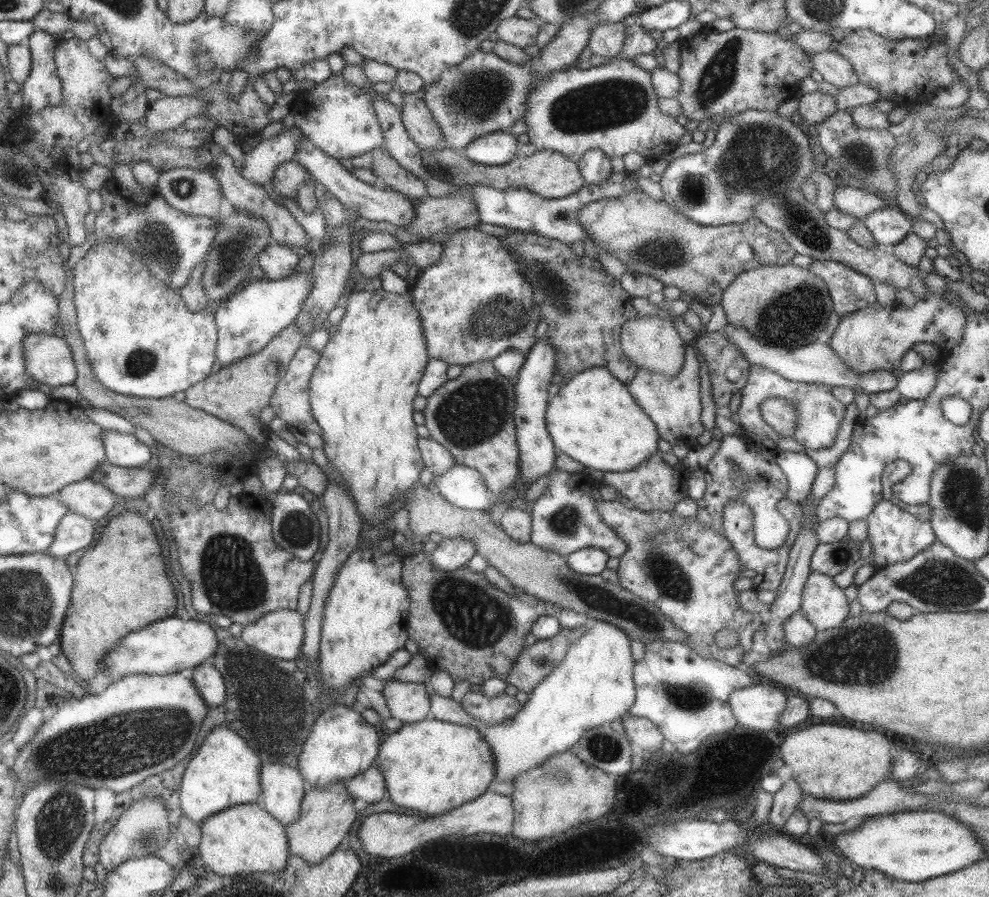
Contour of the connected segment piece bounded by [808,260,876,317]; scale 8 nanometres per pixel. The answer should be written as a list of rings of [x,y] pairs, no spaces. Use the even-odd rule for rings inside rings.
[[[814,260],[808,270],[825,283],[832,310],[839,317],[876,302],[874,282],[867,275],[833,261]]]

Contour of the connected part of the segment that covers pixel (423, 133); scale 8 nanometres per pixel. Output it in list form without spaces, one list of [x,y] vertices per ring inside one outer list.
[[[403,93],[401,120],[408,136],[420,151],[443,148],[443,138],[439,125],[435,124],[428,106],[415,93]]]

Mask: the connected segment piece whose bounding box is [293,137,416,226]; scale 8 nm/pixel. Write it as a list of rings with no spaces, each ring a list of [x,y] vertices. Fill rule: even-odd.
[[[306,137],[303,138],[303,142],[297,146],[297,152],[293,156],[293,161],[299,164],[310,176],[317,180],[317,183],[321,184],[325,191],[331,193],[335,199],[339,200],[339,203],[347,210],[355,211],[358,216],[362,216],[367,220],[376,220],[377,222],[389,222],[396,226],[403,226],[407,224],[414,215],[413,206],[407,197],[401,195],[396,191],[391,191],[387,188],[377,188],[375,185],[365,184],[361,182],[355,176],[352,176],[340,162],[321,152],[319,148],[316,148]]]

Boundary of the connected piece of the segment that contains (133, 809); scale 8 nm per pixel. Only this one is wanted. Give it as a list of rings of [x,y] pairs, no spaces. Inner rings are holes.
[[[150,796],[133,802],[123,814],[117,816],[115,824],[100,838],[98,861],[104,870],[110,871],[123,861],[142,856],[156,856],[157,850],[171,843],[170,824],[166,806],[158,796]]]

